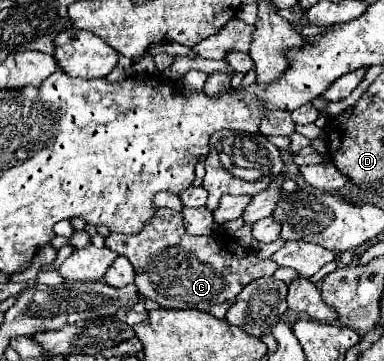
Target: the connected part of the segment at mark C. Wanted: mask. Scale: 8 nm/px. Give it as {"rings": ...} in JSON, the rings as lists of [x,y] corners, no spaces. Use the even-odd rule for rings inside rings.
{"rings":[[[157,209],[135,235],[111,233],[105,245],[131,261],[135,267],[135,283],[143,297],[167,309],[201,309],[217,319],[225,317],[247,283],[257,277],[269,277],[277,269],[273,259],[259,259],[239,243],[227,241],[227,235],[189,235],[181,223],[181,215],[171,209]]]}

